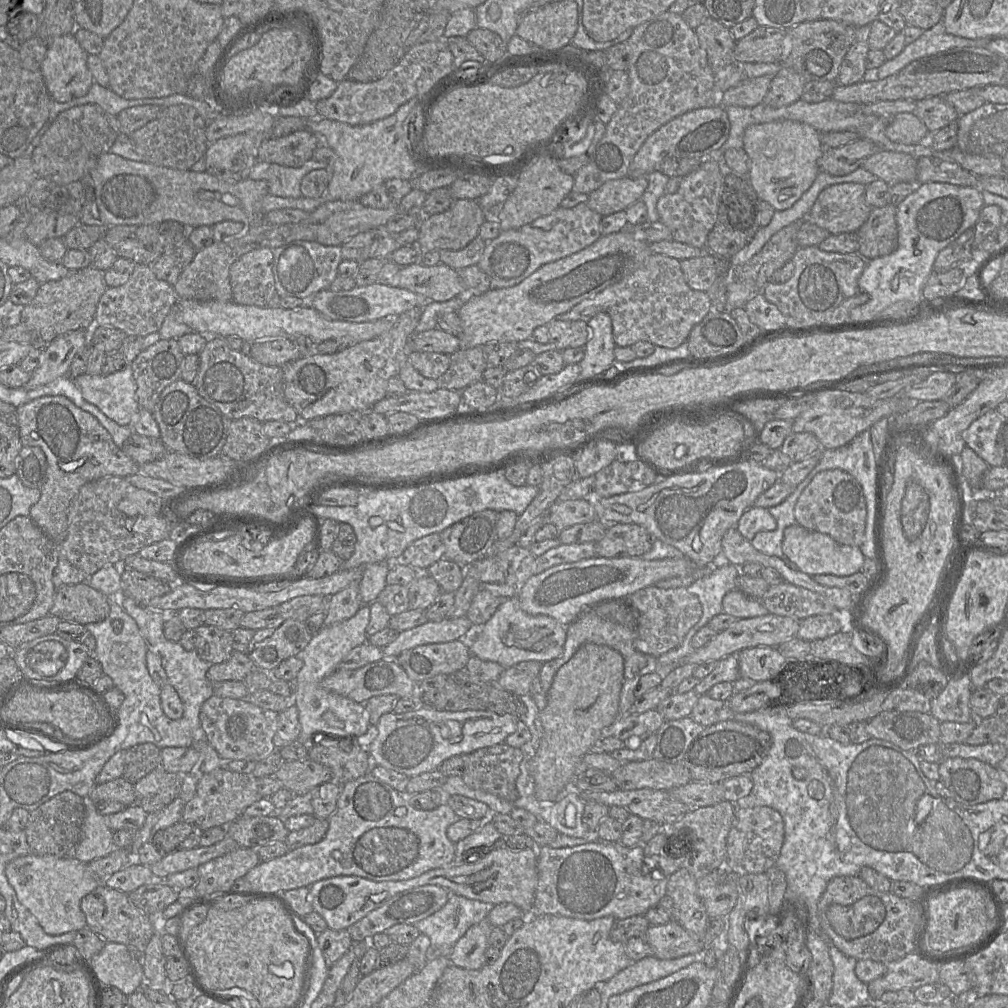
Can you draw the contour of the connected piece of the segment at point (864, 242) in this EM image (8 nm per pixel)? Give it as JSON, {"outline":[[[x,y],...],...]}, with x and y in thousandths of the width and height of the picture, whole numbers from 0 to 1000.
{"outline":[[[890,205],[865,206],[860,219],[849,230],[851,251],[860,258],[886,251],[891,245]]]}

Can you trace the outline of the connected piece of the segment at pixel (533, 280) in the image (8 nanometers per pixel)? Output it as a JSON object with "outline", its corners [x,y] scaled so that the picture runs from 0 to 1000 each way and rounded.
{"outline":[[[621,227],[596,234],[578,248],[543,261],[521,276],[515,282],[485,287],[476,293],[462,294],[453,312],[458,320],[457,344],[477,344],[485,339],[519,339],[526,336],[531,325],[543,322],[553,313],[563,310],[576,299],[586,296],[605,283],[608,283],[634,265],[646,252],[645,241],[630,237]]]}

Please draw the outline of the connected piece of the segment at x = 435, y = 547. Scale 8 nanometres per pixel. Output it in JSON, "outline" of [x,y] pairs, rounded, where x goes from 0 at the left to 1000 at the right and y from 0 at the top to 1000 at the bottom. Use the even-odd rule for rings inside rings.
{"outline":[[[429,529],[412,536],[406,541],[397,557],[416,567],[422,567],[428,561],[440,553],[441,541],[437,529]]]}

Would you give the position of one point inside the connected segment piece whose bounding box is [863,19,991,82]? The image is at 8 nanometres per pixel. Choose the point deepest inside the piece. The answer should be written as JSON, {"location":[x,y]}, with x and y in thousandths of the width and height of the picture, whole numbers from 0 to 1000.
{"location":[929,39]}

